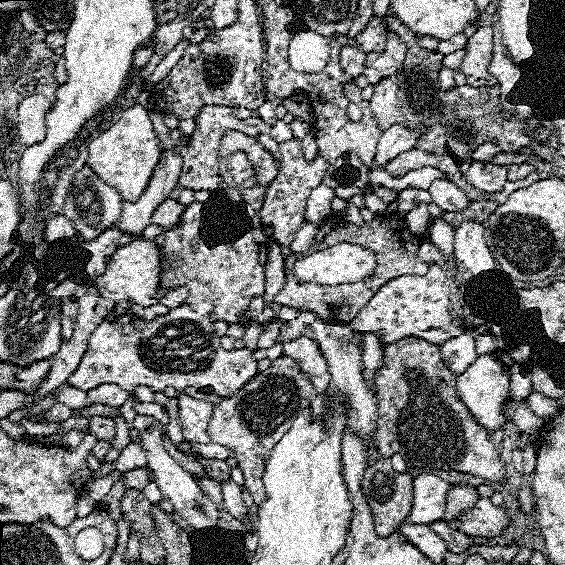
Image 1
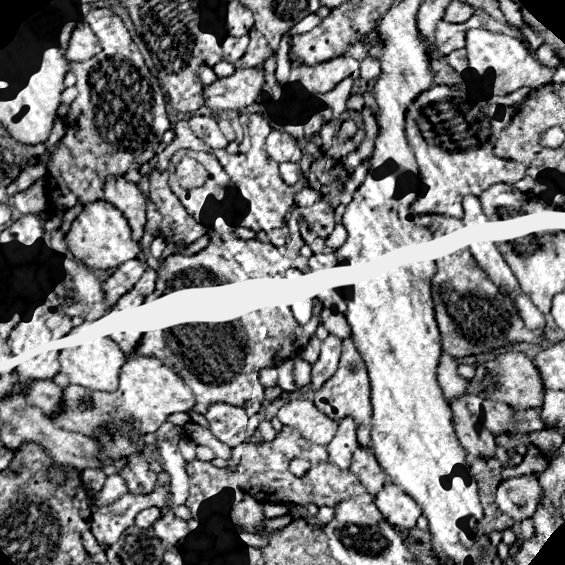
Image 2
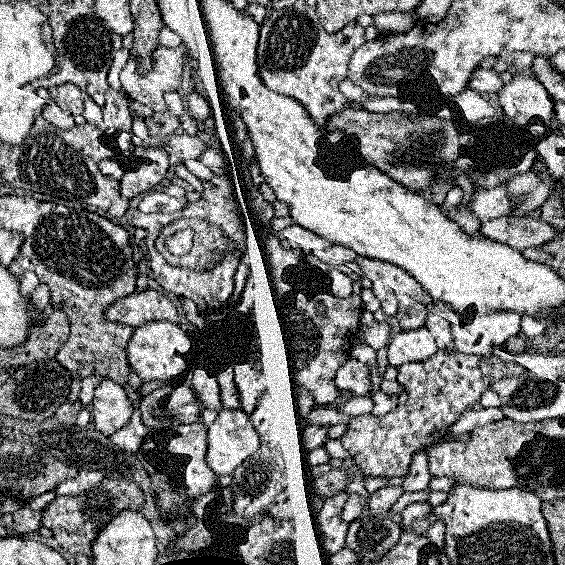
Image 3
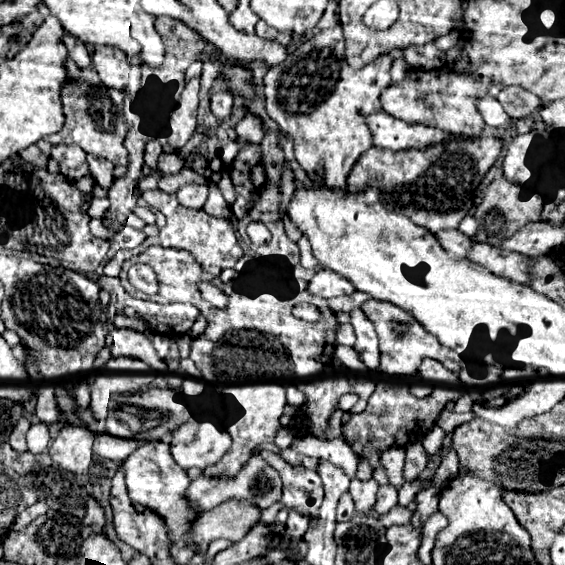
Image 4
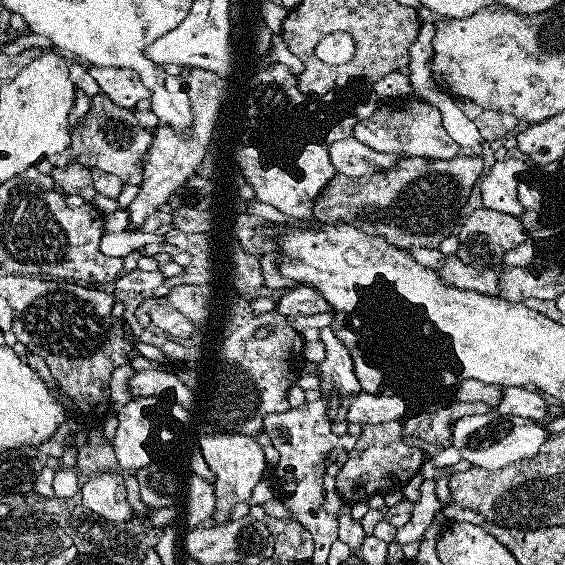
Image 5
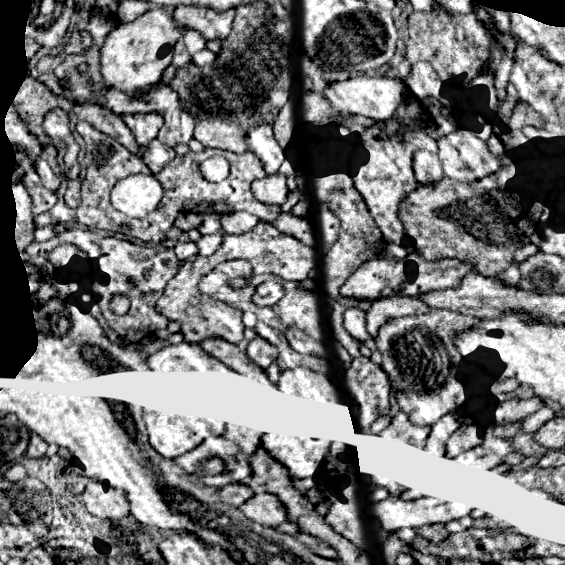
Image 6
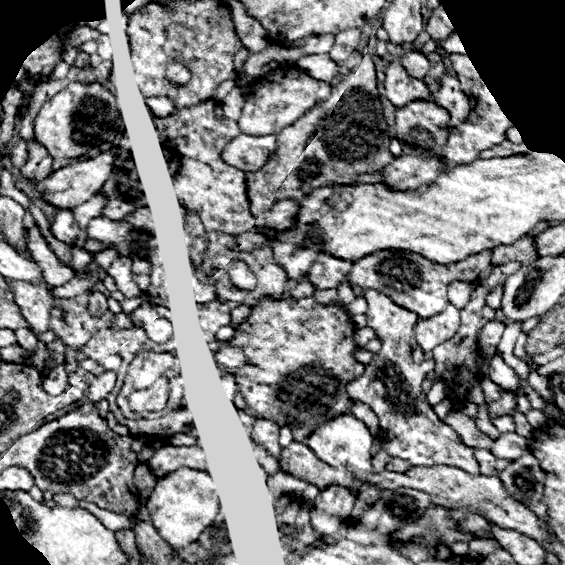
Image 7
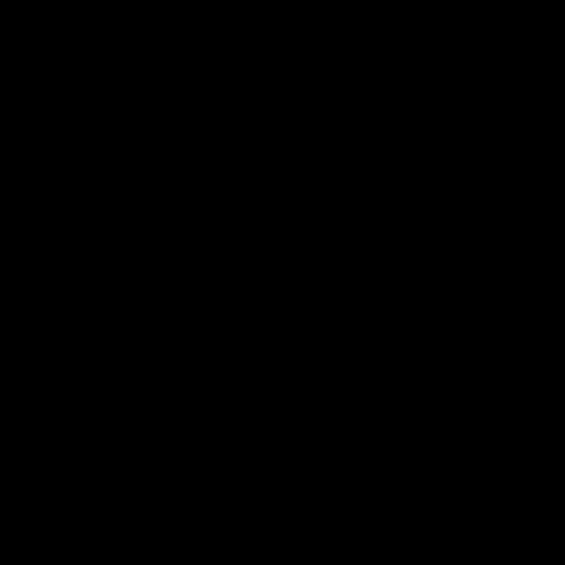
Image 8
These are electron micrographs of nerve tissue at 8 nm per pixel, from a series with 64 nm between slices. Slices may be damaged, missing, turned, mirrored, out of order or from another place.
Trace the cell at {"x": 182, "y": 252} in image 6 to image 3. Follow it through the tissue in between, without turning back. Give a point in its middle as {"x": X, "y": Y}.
{"x": 155, "y": 202}

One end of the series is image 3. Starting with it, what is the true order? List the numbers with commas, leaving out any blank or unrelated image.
3, 2, 4, 5, 7, 1, 6

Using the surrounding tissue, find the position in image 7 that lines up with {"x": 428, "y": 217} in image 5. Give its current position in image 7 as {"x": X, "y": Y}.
{"x": 360, "y": 139}

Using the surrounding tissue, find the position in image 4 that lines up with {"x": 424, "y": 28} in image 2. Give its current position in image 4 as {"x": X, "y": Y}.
{"x": 223, "y": 36}

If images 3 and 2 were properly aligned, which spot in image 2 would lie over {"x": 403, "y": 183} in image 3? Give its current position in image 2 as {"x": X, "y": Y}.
{"x": 438, "y": 326}

